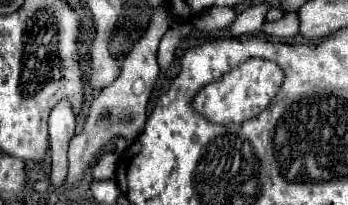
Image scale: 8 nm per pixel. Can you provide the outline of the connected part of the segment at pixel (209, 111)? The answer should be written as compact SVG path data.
M251 58L251 60L235 66L233 70L229 70L217 82L211 82L209 86L205 86L195 96L193 106L207 120L211 120L215 124L243 124L271 104L271 100L279 92L281 84L283 84L283 70L275 62Z

